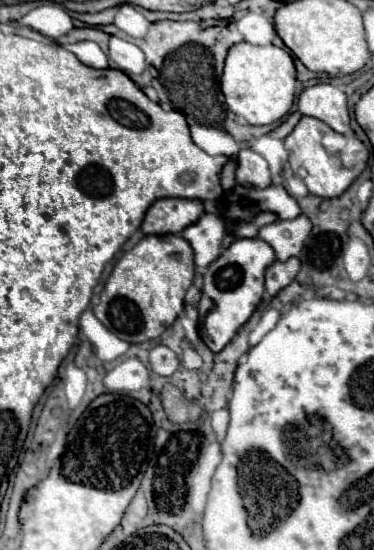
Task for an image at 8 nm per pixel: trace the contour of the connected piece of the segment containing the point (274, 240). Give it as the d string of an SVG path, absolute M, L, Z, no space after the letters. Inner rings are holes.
M298 215L298 219L264 225L258 237L274 249L278 261L286 261L294 255L300 255L310 231L312 231L310 219L306 219L306 215Z

